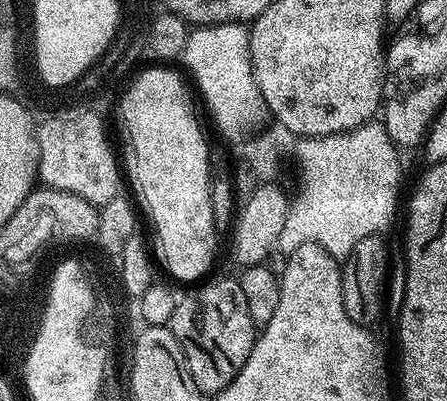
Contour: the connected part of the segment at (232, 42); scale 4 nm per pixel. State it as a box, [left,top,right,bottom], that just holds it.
[182,22,261,134]

